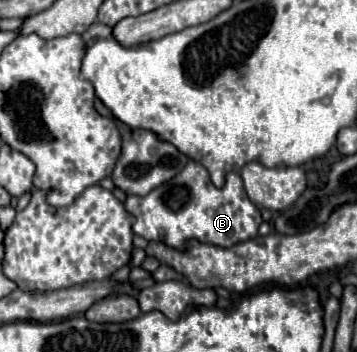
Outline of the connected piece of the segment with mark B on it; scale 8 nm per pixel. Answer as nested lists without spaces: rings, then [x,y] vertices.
[[[189,160],[187,166],[163,186],[157,186],[145,196],[129,194],[125,210],[135,216],[133,232],[145,240],[159,240],[171,248],[183,248],[187,240],[195,238],[203,244],[215,244],[231,248],[237,242],[245,242],[257,236],[257,228],[263,222],[259,208],[247,198],[243,180],[237,172],[229,172],[225,186],[215,188],[207,170]]]

